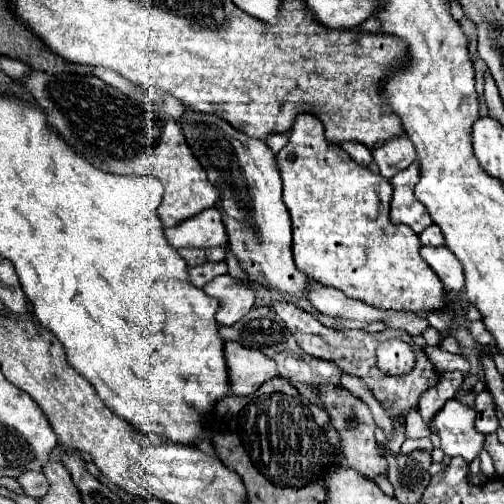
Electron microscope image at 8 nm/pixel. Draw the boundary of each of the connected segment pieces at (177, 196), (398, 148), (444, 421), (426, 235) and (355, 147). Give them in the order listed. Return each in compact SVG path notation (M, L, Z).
M32 70L30 76L24 80L24 84L30 88L34 102L48 112L48 124L72 146L72 150L80 152L92 166L110 172L110 174L144 174L154 176L162 182L162 202L158 216L162 220L162 226L174 226L186 218L196 216L198 212L212 208L218 200L216 188L208 182L204 168L200 162L192 156L180 126L176 120L166 116L156 104L140 104L138 114L138 102L124 96L116 88L104 84L102 80L94 76L80 76L80 74L46 74Z
M404 134L388 138L374 148L374 162L378 164L384 178L392 178L396 172L408 168L414 158L416 152L412 148L412 142Z
M456 398L448 400L448 404L432 416L432 424L428 426L440 438L440 450L446 456L462 456L466 462L478 456L484 436L474 428L474 418L476 412Z
M432 224L428 230L424 230L424 232L420 234L420 242L422 242L424 246L442 246L442 244L444 244L444 236L442 236L440 228L438 228L436 224Z
M344 142L342 148L344 148L344 152L348 152L348 154L352 156L352 160L356 160L356 162L362 164L362 166L368 166L368 164L372 162L372 152L370 152L370 148L366 148L366 146L362 146L362 144Z

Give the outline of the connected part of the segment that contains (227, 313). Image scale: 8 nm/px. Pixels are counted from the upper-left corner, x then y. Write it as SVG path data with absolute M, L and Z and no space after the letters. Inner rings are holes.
M230 274L216 276L204 286L204 292L220 300L216 322L222 326L236 324L254 306L254 290L246 288L240 280L232 278Z

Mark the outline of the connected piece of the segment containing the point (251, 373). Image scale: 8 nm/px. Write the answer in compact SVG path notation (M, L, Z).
M236 342L224 344L224 358L230 378L230 392L236 396L254 394L266 380L278 376L276 364L270 358Z

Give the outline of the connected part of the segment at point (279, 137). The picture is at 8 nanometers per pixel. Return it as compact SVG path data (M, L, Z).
M282 132L282 134L272 134L272 136L266 138L266 144L270 146L270 150L272 150L274 154L278 154L278 152L286 146L286 142L288 142L288 134L286 134L286 132Z

